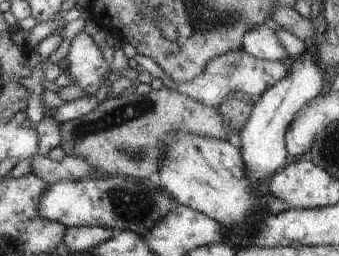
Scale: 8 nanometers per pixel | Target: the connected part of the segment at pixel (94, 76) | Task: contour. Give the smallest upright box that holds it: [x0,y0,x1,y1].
[62,32,110,95]

